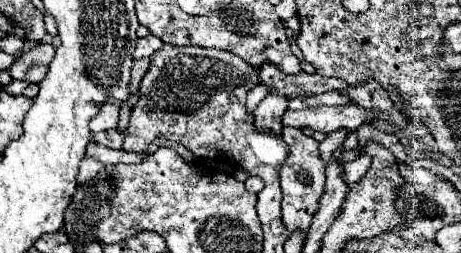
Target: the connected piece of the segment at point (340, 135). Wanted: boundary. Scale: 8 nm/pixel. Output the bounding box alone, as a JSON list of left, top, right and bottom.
[319,128,347,165]

